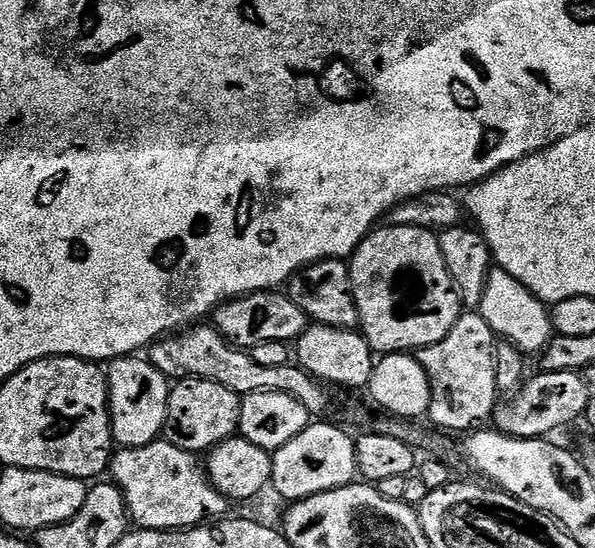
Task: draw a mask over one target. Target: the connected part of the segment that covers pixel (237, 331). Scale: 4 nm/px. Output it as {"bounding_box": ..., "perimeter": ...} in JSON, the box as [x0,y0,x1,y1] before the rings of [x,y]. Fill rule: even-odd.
{"bounding_box":[214,289,310,352],"perimeter":[[[274,289],[259,290],[253,294],[243,294],[241,298],[228,299],[216,307],[214,325],[225,340],[250,352],[258,344],[296,343],[308,331],[310,319],[298,304],[294,304],[294,300],[290,300],[288,293]]]}

